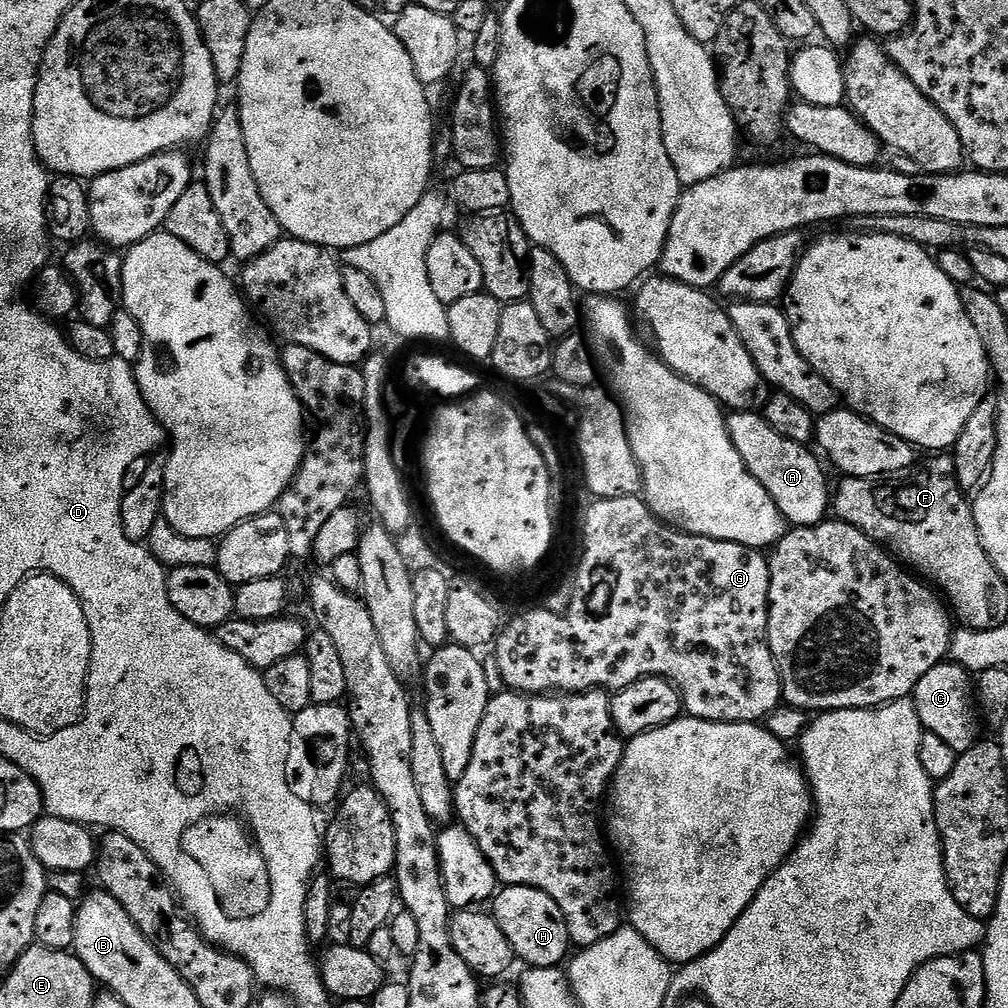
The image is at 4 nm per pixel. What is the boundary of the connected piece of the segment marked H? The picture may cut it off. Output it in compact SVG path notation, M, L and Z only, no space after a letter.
M521 884L501 887L494 897L490 911L498 926L502 926L502 934L506 934L510 941L517 961L525 960L528 968L555 968L569 959L570 941L566 918L562 918L558 902L554 902L554 898L547 896L542 890L527 888Z

